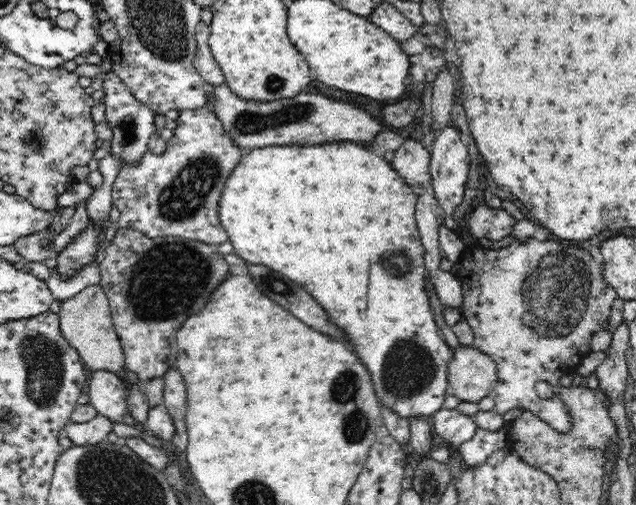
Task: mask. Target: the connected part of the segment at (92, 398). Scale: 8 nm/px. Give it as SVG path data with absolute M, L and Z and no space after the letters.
M108 370L92 371L86 392L89 396L89 403L98 410L98 414L113 423L125 422L125 416L129 414L128 397L124 382L117 374Z

